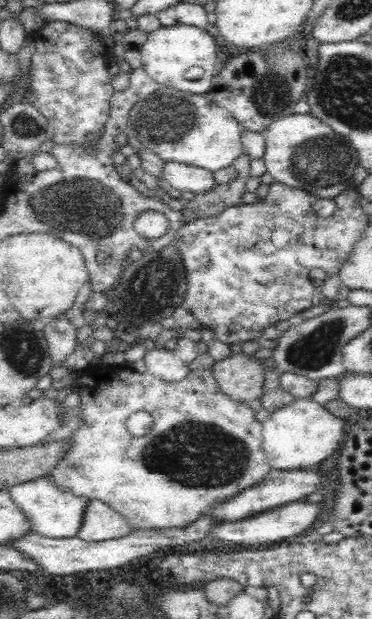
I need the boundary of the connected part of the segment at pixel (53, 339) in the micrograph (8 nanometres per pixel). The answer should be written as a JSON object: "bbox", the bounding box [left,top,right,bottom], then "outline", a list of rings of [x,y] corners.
{"bbox":[43,319,77,363],"outline":[[[51,319],[45,322],[43,334],[49,344],[49,353],[54,363],[63,362],[73,353],[77,329],[66,319]]]}

